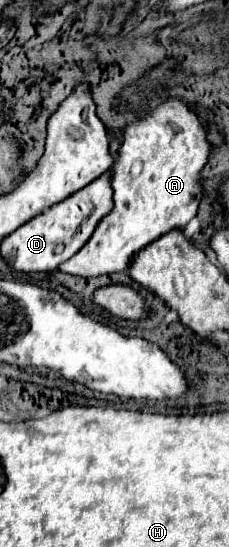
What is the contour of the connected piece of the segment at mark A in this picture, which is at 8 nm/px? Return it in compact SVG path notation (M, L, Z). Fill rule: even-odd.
M161 101L157 109L151 109L141 121L131 121L123 129L123 145L119 149L119 157L113 165L113 211L101 219L93 237L81 247L77 255L59 265L59 271L81 275L81 277L97 277L109 275L117 271L127 271L133 255L143 249L147 243L165 235L171 229L183 229L191 217L197 215L197 209L203 201L203 177L201 171L207 165L209 143L205 141L205 133L197 117L187 109L185 101Z

